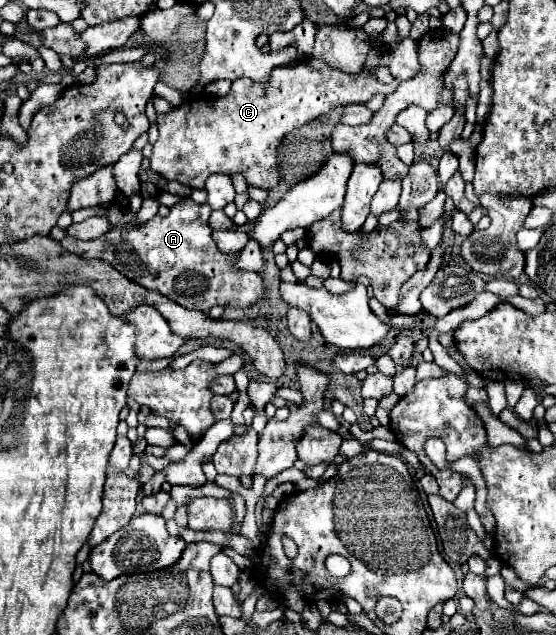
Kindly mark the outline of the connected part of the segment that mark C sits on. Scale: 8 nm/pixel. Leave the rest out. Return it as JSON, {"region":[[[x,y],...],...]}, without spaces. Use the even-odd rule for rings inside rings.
{"region":[[[406,37],[394,51],[386,51],[386,47],[372,47],[366,71],[360,75],[348,75],[324,67],[320,59],[308,59],[294,67],[276,67],[264,83],[236,79],[226,97],[210,99],[196,95],[174,111],[158,115],[160,139],[154,143],[150,157],[152,171],[166,181],[174,179],[192,189],[202,189],[204,181],[214,173],[242,173],[248,185],[270,191],[278,185],[278,145],[286,133],[314,121],[334,107],[366,103],[376,93],[388,95],[402,81],[412,79],[416,71],[420,71],[416,41]],[[376,67],[388,67],[390,75],[398,83],[378,83],[372,73]]]}

